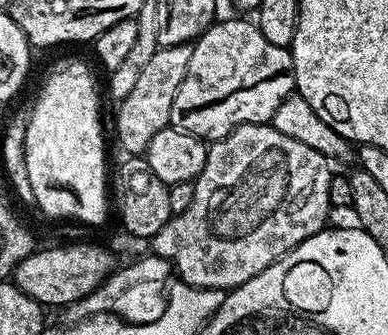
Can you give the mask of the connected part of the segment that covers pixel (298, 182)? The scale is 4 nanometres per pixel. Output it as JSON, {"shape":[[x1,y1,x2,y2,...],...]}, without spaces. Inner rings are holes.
{"shape":[[270,122,265,124,241,124,239,128,234,128,223,140,213,141,206,149,206,161,204,170,200,170,198,179,193,181,194,193,192,202,188,202,188,210,171,215,169,222,160,229,157,234,149,237,148,244,151,244,153,255,163,256,170,261,177,279,183,284,190,284,194,288,220,288,229,290,238,288,244,282,256,278,268,266,272,266,276,261,291,252,300,242,304,242,308,237,314,236,317,232,323,231,327,227,326,215,332,212,328,202,328,186,332,175,331,161,320,155,312,146,306,146,303,142,298,142,293,138,288,138,285,134,280,134,279,130,273,128]]}

